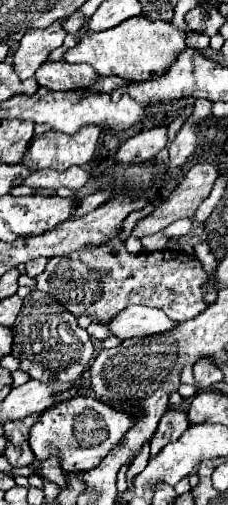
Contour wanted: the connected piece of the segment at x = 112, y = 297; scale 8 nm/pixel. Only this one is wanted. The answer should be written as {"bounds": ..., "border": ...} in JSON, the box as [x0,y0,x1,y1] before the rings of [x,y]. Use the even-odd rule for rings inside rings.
{"bounds":[35,237,209,325],"border":[[[119,237],[109,241],[109,245],[101,245],[99,249],[83,249],[49,259],[43,273],[39,273],[35,279],[37,289],[51,295],[69,313],[73,313],[75,317],[87,315],[93,323],[103,325],[107,325],[119,311],[123,311],[131,303],[157,307],[177,323],[193,319],[209,307],[203,301],[201,291],[209,275],[199,259],[171,249],[155,253],[141,251],[137,255],[131,255],[127,253],[125,243]]]}

